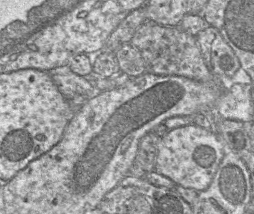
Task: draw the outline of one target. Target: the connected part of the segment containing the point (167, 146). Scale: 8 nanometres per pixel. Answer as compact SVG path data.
M190 124L168 129L160 138L155 171L168 177L176 185L200 192L209 187L223 156L222 139L214 130Z

